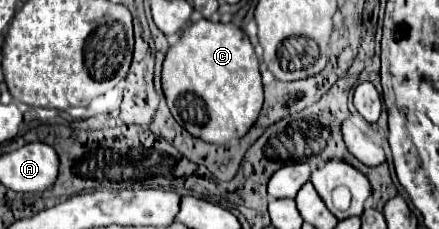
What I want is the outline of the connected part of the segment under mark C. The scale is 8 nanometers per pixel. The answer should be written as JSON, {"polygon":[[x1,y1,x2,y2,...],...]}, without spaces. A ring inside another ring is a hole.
{"polygon":[[201,19,185,27,183,37,169,47,163,61,163,93,175,121,185,127,193,137,199,137,207,143,227,143,229,139,243,137,249,127,257,121,263,107,263,83,259,73,259,59,247,37,247,33,233,23,213,23]]}

